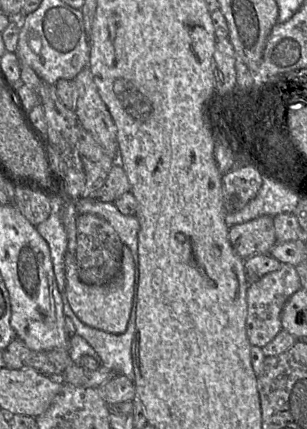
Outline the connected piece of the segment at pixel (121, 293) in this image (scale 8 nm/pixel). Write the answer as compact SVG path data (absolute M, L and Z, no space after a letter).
M124 245L122 270L119 276L105 285L87 285L78 276L75 254L65 254L65 295L77 317L86 325L109 333L121 334L127 329L134 295L134 260L130 249Z

